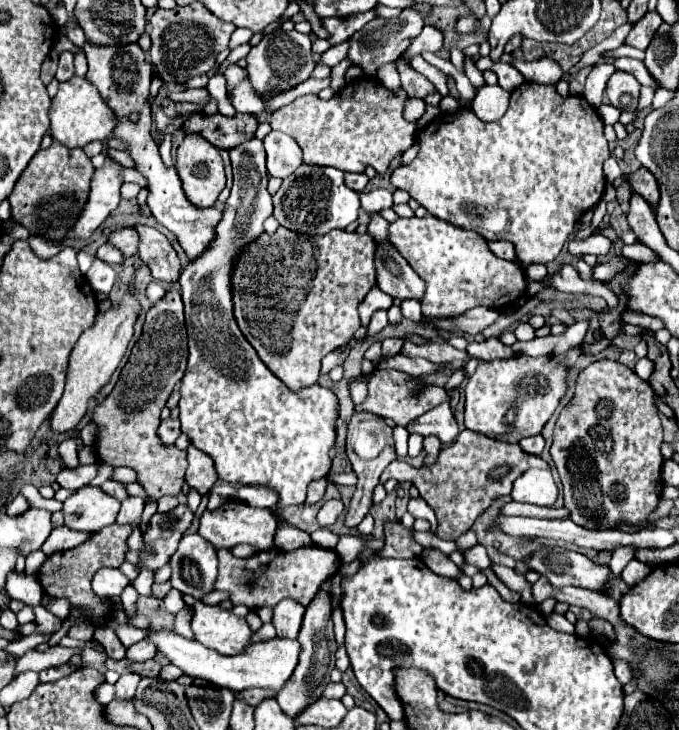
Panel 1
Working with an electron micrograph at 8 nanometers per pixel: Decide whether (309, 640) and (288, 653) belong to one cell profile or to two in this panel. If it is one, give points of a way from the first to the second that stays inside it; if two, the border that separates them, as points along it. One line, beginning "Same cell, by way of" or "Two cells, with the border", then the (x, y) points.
Two cells, with the border (277, 693), (290, 679), (295, 667), (298, 665), (301, 646), (297, 639)

